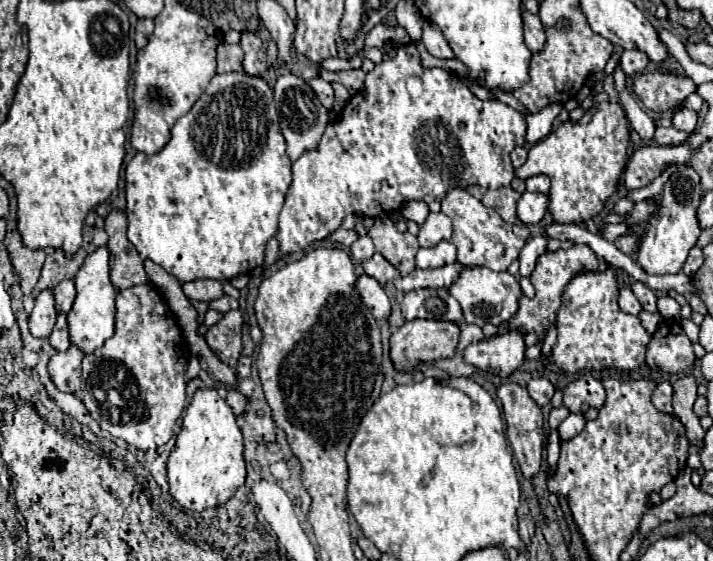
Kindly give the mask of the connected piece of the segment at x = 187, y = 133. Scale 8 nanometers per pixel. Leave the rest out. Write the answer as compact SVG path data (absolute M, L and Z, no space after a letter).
M224 73L214 75L208 89L200 95L200 99L194 103L194 107L178 119L178 123L172 127L170 141L166 147L154 155L148 153L136 153L134 159L126 167L126 217L128 217L128 241L136 247L138 255L142 259L152 259L160 267L164 267L170 275L174 275L180 283L196 281L196 279L216 279L216 281L230 281L238 275L250 273L252 269L260 267L264 263L264 249L266 243L276 235L278 229L278 213L284 205L286 191L292 183L292 161L286 155L286 141L280 133L278 125L278 113L274 107L272 89L262 77L252 77L246 73Z

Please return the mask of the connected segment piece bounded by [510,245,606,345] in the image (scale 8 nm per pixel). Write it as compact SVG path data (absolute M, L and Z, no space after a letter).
M574 245L570 249L560 249L554 253L544 253L538 259L538 265L530 277L534 289L536 289L536 297L528 299L522 297L520 299L520 309L516 313L516 317L512 317L512 325L510 329L514 331L524 331L524 341L526 345L534 345L540 337L544 337L544 331L550 323L556 321L556 311L560 307L560 297L564 287L568 285L568 281L586 269L606 269L606 263L602 259L598 259L586 245Z

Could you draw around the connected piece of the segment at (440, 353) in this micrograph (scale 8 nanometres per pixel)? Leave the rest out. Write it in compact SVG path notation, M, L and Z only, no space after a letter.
M414 319L406 321L392 337L390 337L390 357L396 369L412 369L420 361L434 361L452 357L460 339L460 327L452 321L434 321L434 319Z

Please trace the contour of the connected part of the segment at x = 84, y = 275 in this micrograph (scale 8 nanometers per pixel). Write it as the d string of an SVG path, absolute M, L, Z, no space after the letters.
M98 247L94 253L90 253L80 271L74 277L76 283L76 301L68 313L68 327L70 327L70 337L76 347L80 347L84 353L92 353L100 345L104 345L106 339L114 335L114 317L116 317L116 305L114 305L114 295L116 289L110 281L110 257L106 247Z

